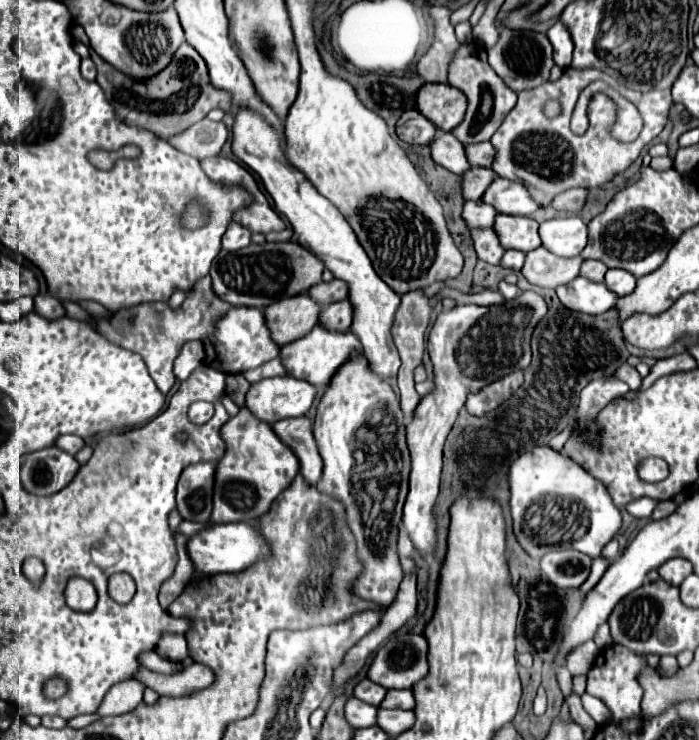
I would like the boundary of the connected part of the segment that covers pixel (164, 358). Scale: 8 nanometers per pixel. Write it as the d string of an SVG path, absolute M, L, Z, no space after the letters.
M204 276L194 284L194 288L188 292L186 300L182 302L182 306L178 310L172 310L168 306L168 302L146 302L146 304L138 304L132 308L108 312L108 316L102 316L102 318L92 316L92 328L100 336L104 336L108 342L112 342L124 350L140 354L154 384L158 386L158 390L162 394L168 394L176 382L172 366L180 354L180 348L188 340L210 338L214 334L218 320L224 318L226 312L230 312L232 308L234 306L230 306L226 300L222 300L220 296L214 294L212 278Z

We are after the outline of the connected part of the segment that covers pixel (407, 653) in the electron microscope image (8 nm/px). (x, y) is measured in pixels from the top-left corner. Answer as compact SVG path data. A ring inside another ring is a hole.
M398 632L370 664L368 678L384 688L412 688L428 674L428 642L420 634Z

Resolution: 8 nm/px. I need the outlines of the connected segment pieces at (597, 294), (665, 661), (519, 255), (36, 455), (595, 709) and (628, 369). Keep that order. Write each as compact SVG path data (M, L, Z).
M578 276L566 286L558 286L556 294L562 304L566 304L566 308L586 314L602 314L610 310L618 300L618 294L612 292L606 284L592 282L584 276Z
M662 656L660 658L660 664L658 664L658 672L664 674L664 676L670 676L678 670L678 662L674 656Z
M506 250L506 256L502 256L502 266L514 272L522 270L522 264L526 260L526 254L520 250Z
M56 446L42 448L24 456L22 484L34 496L50 496L68 486L80 464Z
M588 692L582 694L582 704L584 704L584 710L596 720L596 724L604 724L608 720L608 708L594 696L590 696Z
M622 364L622 368L618 370L618 374L616 374L622 382L626 382L628 386L630 386L630 390L638 390L640 386L642 386L642 378L638 376L638 370L634 368L634 366L630 366L630 364Z

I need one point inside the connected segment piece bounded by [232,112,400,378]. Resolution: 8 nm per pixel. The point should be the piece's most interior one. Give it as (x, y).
(319, 227)

